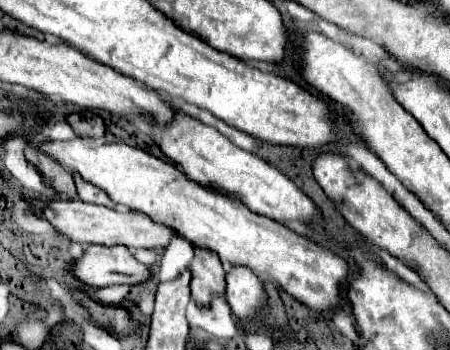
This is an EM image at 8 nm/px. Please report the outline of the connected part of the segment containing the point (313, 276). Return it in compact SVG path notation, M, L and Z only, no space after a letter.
M73 137L67 141L49 139L41 141L37 149L63 165L65 171L79 173L83 181L103 189L111 201L175 229L181 237L199 247L215 251L223 263L245 265L257 275L263 271L269 273L279 287L311 309L333 311L341 307L341 283L349 277L345 259L281 223L249 211L239 199L191 181L175 165L125 143L95 147L87 137Z

